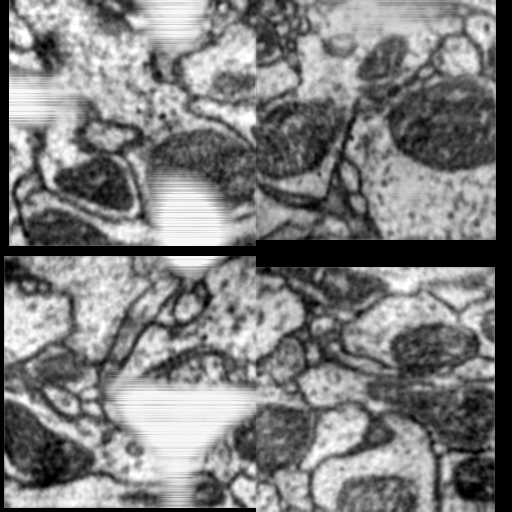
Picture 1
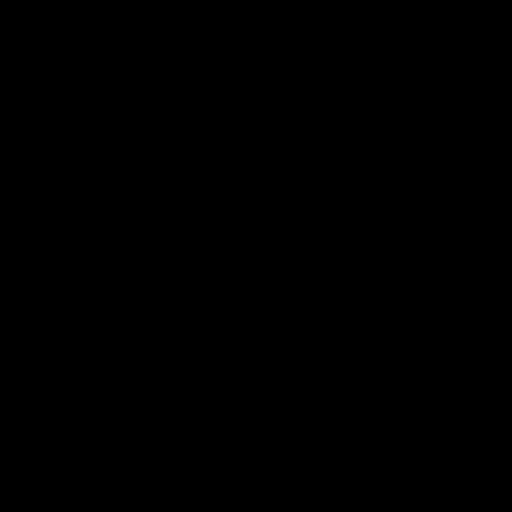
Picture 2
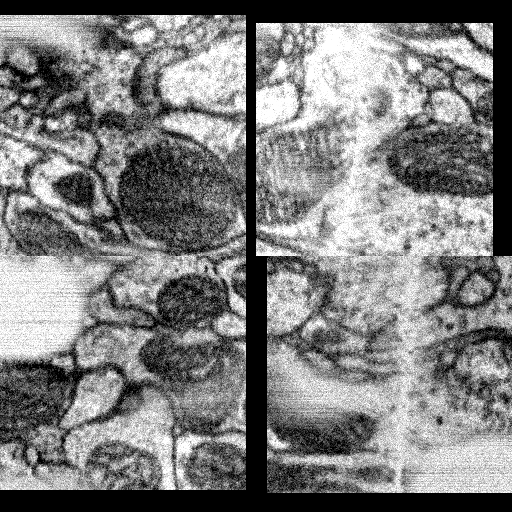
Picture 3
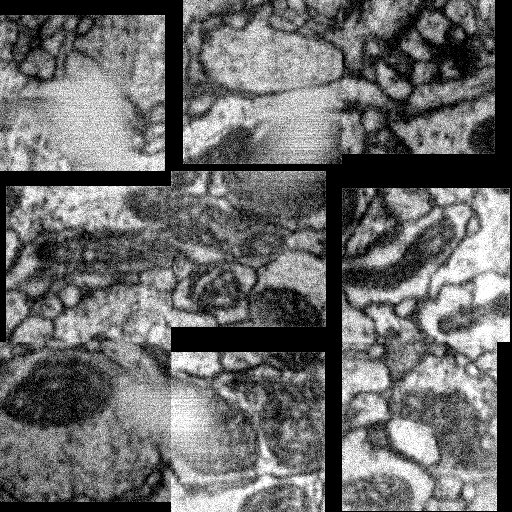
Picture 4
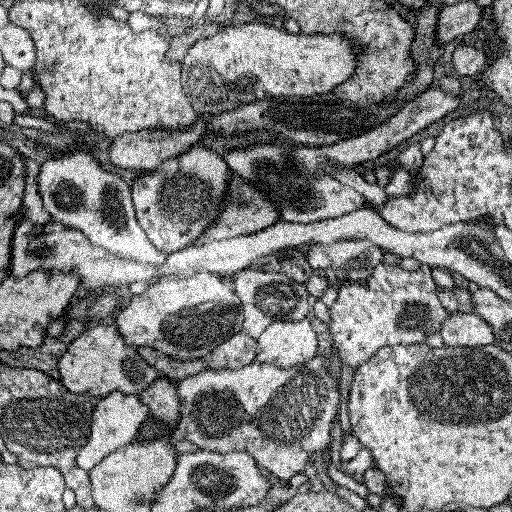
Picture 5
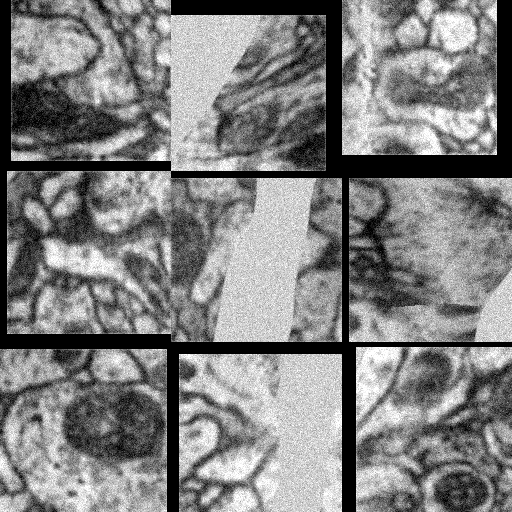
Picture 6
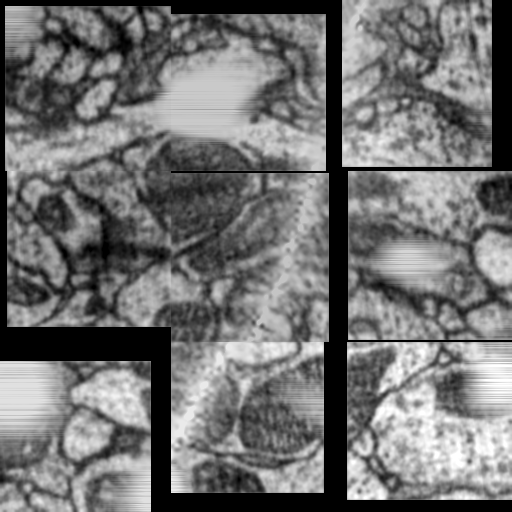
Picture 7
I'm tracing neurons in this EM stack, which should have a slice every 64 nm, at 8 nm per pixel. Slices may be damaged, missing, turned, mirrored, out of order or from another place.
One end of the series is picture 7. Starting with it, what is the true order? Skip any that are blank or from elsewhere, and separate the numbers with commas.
7, 4, 3, 1, 5, 6

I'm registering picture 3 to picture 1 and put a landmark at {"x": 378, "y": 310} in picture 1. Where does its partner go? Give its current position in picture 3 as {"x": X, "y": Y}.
{"x": 144, "y": 258}

